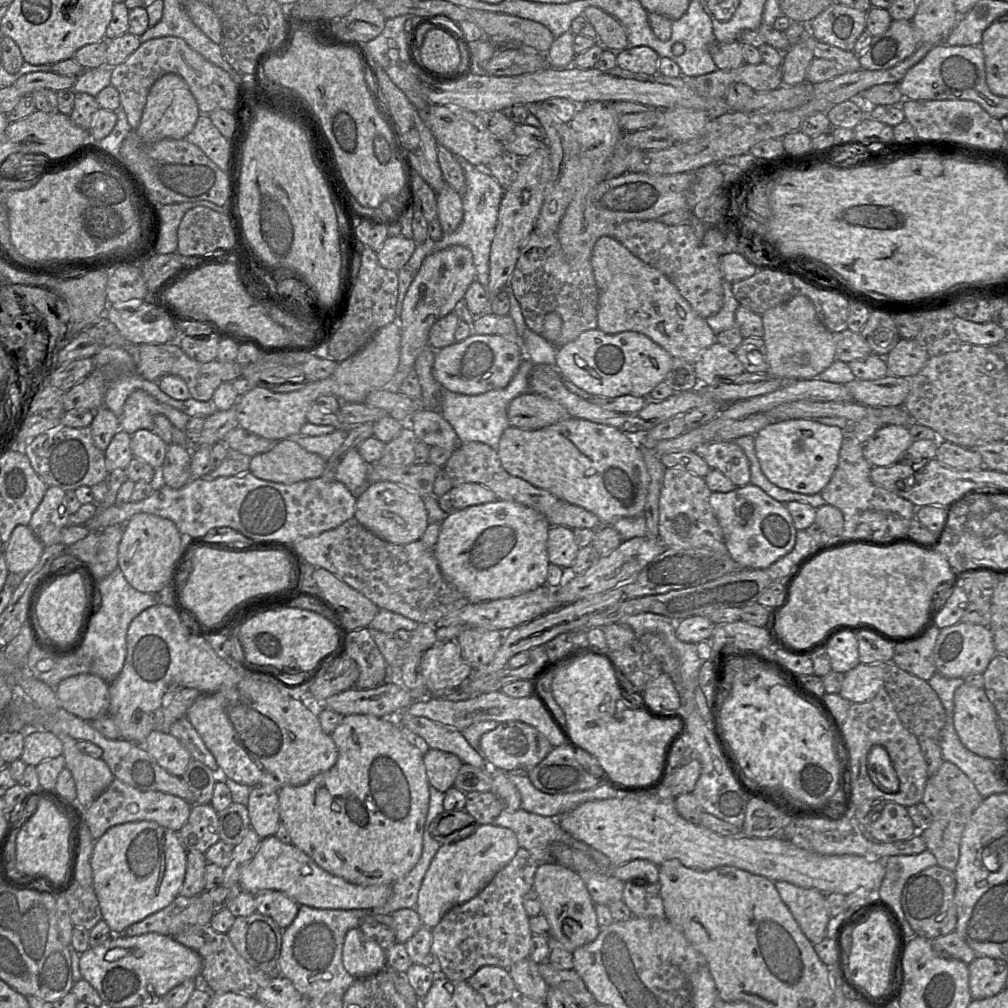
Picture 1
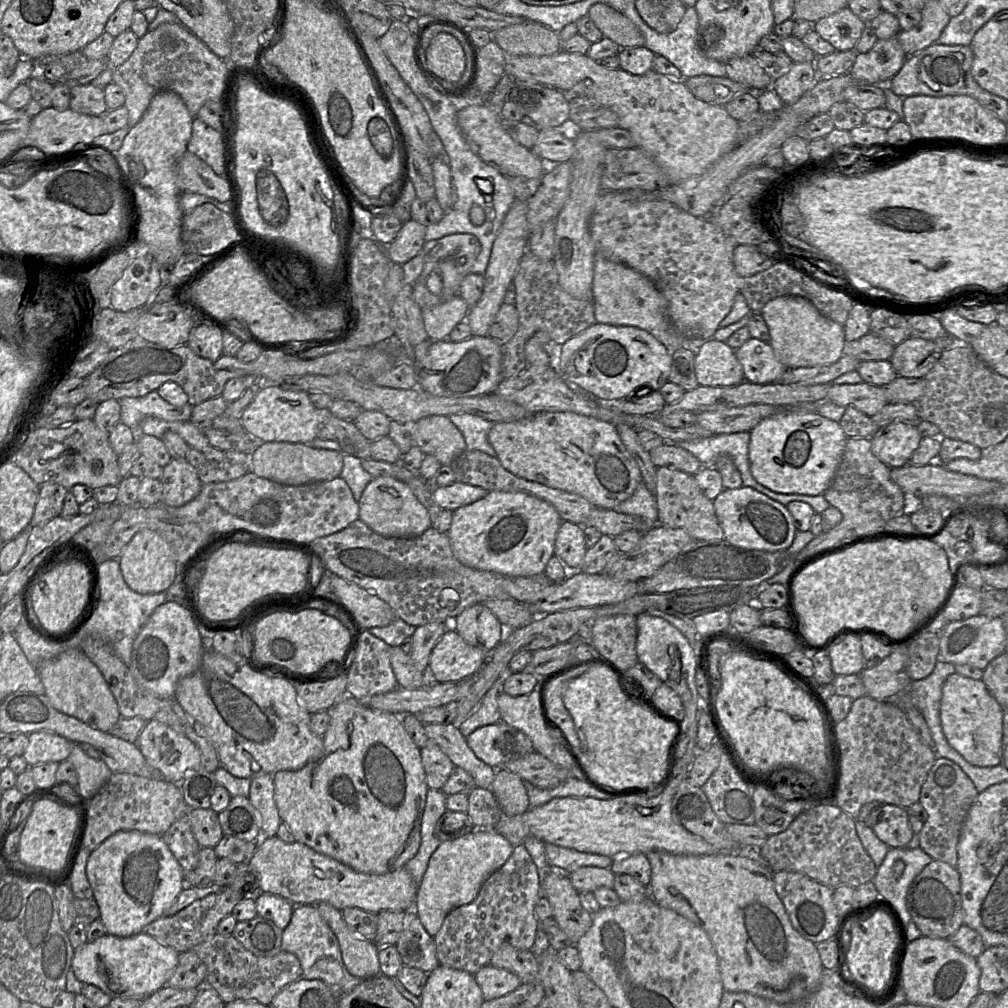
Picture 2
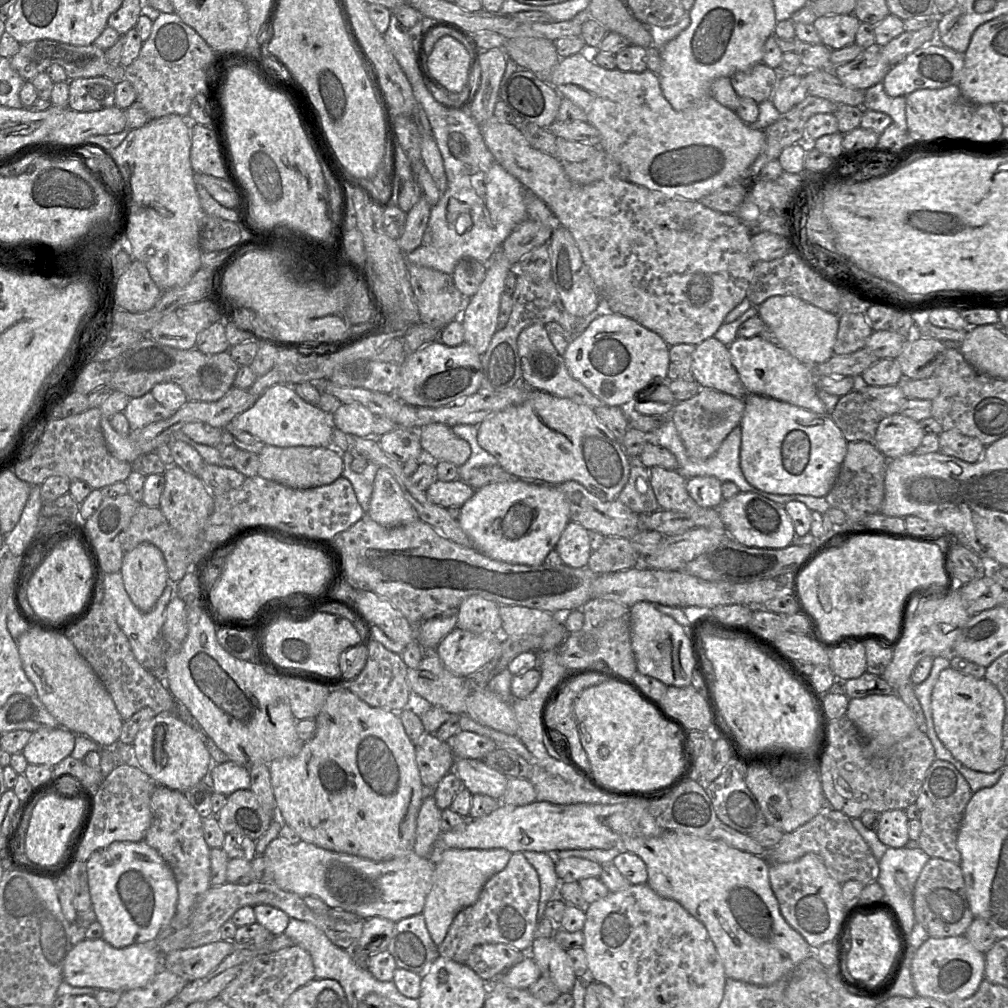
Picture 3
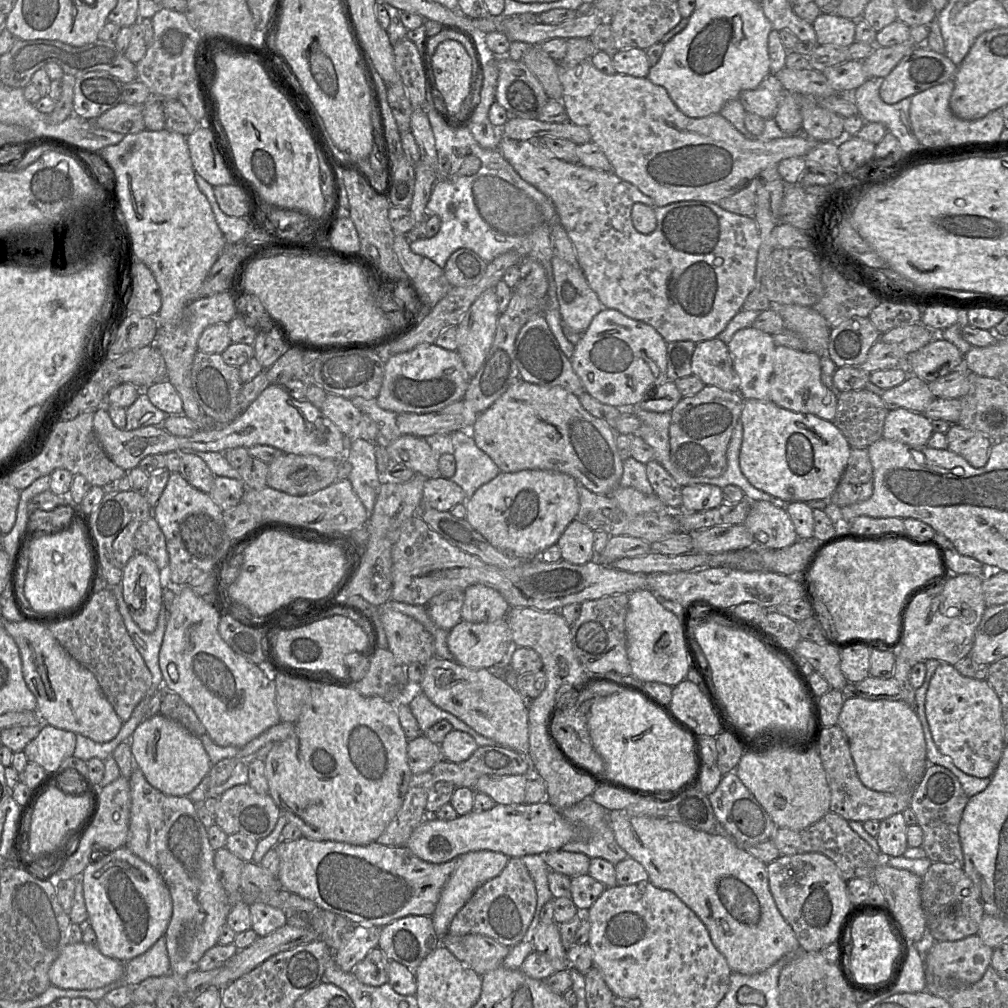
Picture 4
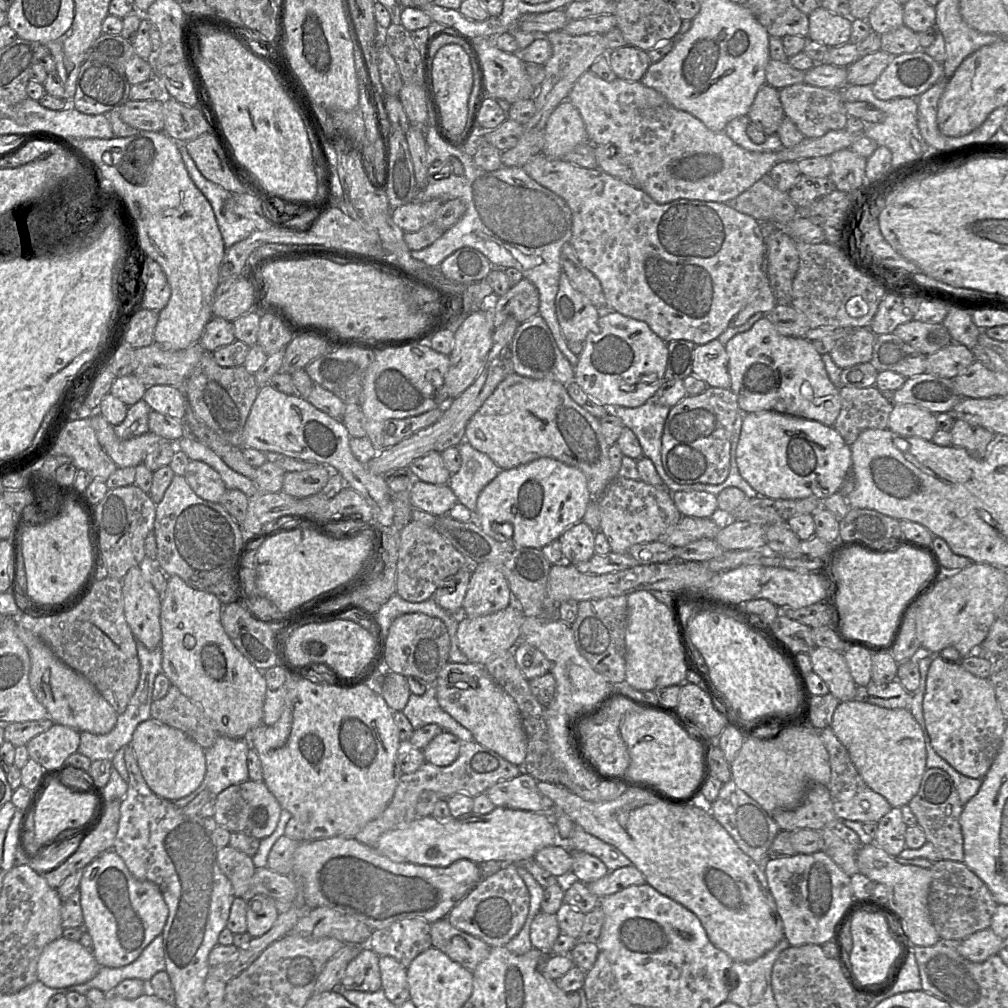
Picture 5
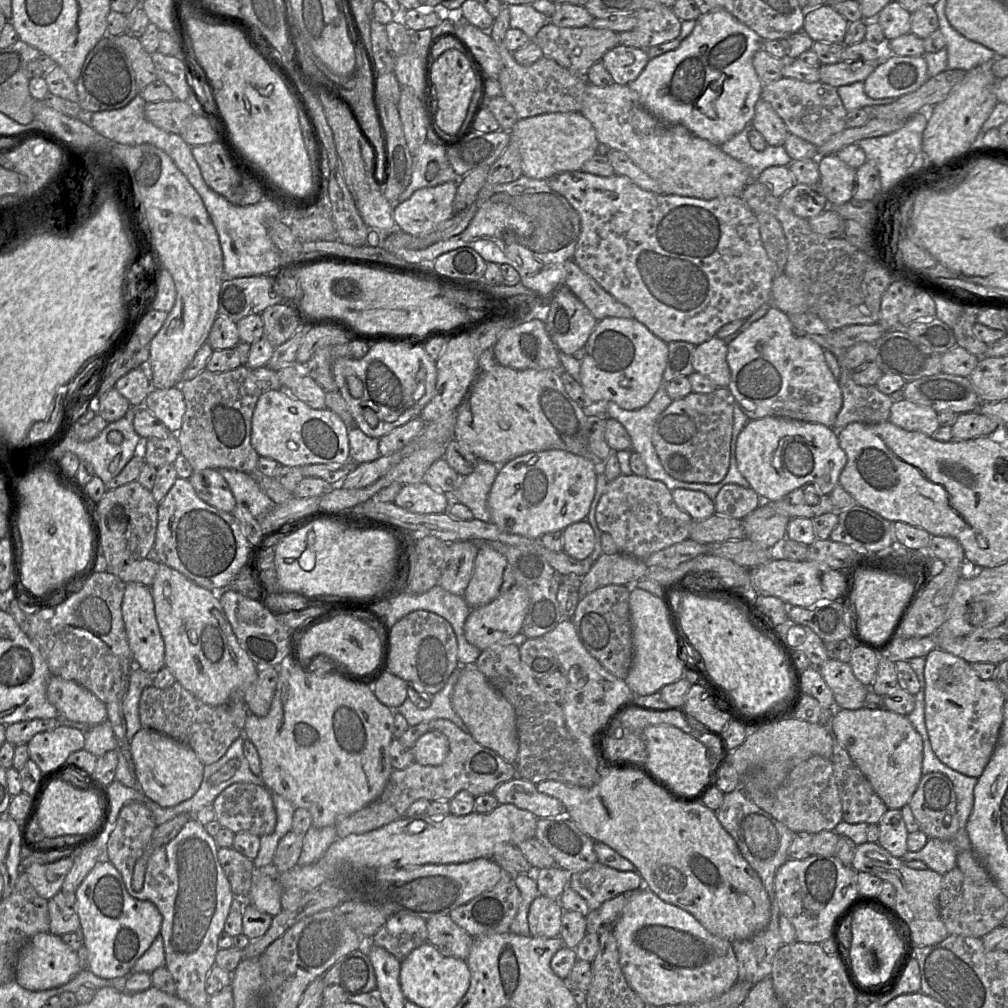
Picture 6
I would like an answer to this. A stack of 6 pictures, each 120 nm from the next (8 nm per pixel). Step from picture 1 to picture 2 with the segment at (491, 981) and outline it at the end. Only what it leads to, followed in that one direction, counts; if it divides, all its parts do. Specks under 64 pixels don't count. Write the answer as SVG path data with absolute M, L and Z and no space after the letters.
M490 964L483 966L474 977L486 1001L506 996L522 984L516 974Z

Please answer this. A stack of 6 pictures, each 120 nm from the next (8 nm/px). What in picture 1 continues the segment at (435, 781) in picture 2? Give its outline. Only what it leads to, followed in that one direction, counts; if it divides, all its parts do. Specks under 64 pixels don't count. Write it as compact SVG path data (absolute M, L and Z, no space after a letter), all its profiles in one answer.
M429 749L423 755L429 784L445 793L454 786L455 778L463 762L454 754L438 749Z

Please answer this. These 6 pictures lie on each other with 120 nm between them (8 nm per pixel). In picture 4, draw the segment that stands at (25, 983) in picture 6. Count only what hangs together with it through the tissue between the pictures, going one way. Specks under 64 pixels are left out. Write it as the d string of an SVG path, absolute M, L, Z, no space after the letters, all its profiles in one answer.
M85 944L66 945L48 971L52 986L61 989L93 990L120 980L124 973L124 963L104 956L97 947Z

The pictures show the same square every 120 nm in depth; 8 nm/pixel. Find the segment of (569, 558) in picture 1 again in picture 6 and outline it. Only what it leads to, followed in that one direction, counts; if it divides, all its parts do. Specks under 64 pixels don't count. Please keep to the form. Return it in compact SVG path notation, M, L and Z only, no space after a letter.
M587 519L566 527L563 536L563 551L576 560L588 558L595 548L595 534Z

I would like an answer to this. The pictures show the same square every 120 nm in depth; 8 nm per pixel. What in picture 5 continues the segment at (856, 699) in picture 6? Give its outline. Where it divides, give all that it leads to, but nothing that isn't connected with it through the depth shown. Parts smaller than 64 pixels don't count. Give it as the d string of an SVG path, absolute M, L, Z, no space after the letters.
M816 646L808 654L812 671L827 684L829 692L841 702L854 700L857 685L843 652Z

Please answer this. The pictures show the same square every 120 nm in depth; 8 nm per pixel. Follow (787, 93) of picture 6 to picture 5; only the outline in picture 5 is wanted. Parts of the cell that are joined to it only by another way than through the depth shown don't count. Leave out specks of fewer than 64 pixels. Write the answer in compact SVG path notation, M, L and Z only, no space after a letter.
M805 83L794 84L779 90L779 98L785 113L806 138L818 138L829 131L846 128L847 113L840 89L821 88Z

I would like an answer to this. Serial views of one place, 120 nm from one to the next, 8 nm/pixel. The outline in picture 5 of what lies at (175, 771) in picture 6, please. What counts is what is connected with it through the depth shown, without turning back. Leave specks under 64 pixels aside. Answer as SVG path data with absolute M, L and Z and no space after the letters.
M151 718L138 725L130 745L145 782L157 796L174 802L202 784L206 774L205 750L183 731Z

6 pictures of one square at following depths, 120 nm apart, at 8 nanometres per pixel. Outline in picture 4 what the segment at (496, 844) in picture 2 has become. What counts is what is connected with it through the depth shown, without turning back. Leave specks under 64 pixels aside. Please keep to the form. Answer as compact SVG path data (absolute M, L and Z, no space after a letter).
M481 850L468 852L454 859L457 860L456 867L445 884L436 909L431 916L435 933L440 940L448 934L453 918L472 897L475 890L498 876L506 867L510 858L500 852Z

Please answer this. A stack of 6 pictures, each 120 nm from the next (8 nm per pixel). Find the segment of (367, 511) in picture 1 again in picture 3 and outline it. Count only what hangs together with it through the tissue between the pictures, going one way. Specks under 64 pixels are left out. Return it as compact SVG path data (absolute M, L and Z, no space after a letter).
M379 467L376 473L367 515L384 527L406 525L419 519L396 479L384 467Z

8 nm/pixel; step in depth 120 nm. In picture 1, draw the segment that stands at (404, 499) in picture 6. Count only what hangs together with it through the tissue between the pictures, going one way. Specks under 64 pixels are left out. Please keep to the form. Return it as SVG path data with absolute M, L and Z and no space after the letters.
M465 483L453 487L438 499L440 508L448 515L470 506L494 502L496 495L478 483Z

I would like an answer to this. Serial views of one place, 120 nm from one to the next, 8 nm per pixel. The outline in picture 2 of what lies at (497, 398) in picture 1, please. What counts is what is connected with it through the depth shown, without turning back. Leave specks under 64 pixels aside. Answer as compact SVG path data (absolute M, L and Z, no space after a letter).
M468 413L452 414L448 417L462 433L466 451L479 450L496 457L496 452L488 441L488 434L494 422Z

